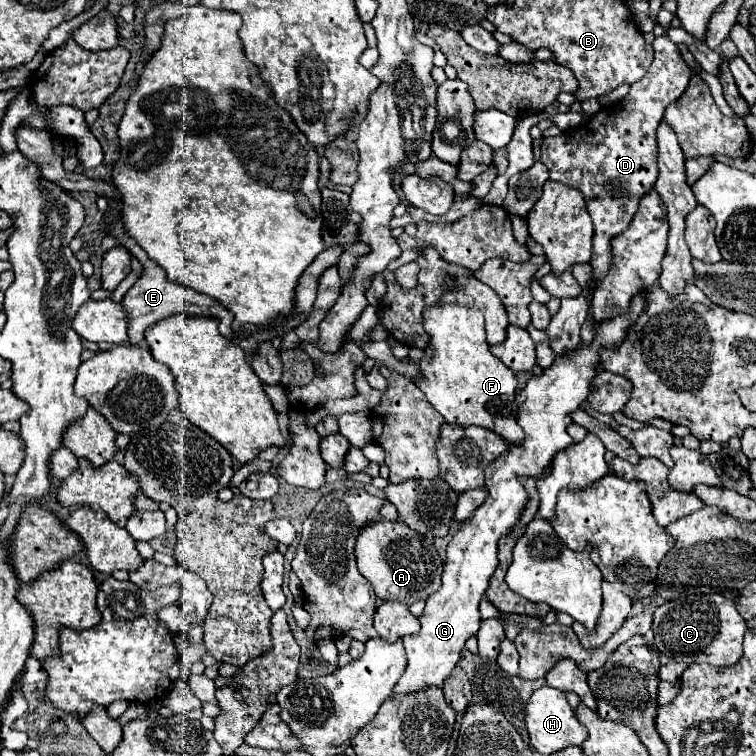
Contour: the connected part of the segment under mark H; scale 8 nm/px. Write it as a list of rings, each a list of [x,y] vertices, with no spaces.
[[[542,685],[528,699],[524,725],[530,735],[530,745],[542,755],[552,755],[558,749],[564,749],[566,745],[582,745],[582,741],[588,737],[586,727],[576,719],[572,707],[568,705],[564,691],[554,689],[550,685]]]

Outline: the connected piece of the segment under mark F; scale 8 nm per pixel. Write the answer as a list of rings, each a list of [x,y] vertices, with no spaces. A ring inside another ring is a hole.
[[[434,305],[426,307],[422,317],[424,331],[430,335],[430,343],[418,361],[420,377],[414,383],[418,383],[418,389],[424,393],[426,401],[448,423],[462,427],[482,425],[502,435],[508,443],[520,445],[524,433],[514,417],[516,375],[490,353],[482,313],[462,305]]]

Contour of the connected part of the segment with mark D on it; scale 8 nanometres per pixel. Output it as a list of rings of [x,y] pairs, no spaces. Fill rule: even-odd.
[[[668,35],[656,37],[654,43],[654,61],[646,73],[630,87],[630,93],[614,103],[612,107],[602,109],[590,121],[562,131],[558,137],[544,137],[540,161],[550,171],[550,181],[558,181],[582,191],[588,213],[594,223],[594,279],[602,279],[610,269],[610,241],[614,235],[628,229],[642,195],[646,195],[658,177],[656,167],[656,129],[664,117],[664,109],[678,101],[686,91],[690,81],[690,67],[684,63],[680,49],[674,49],[674,43]]]

